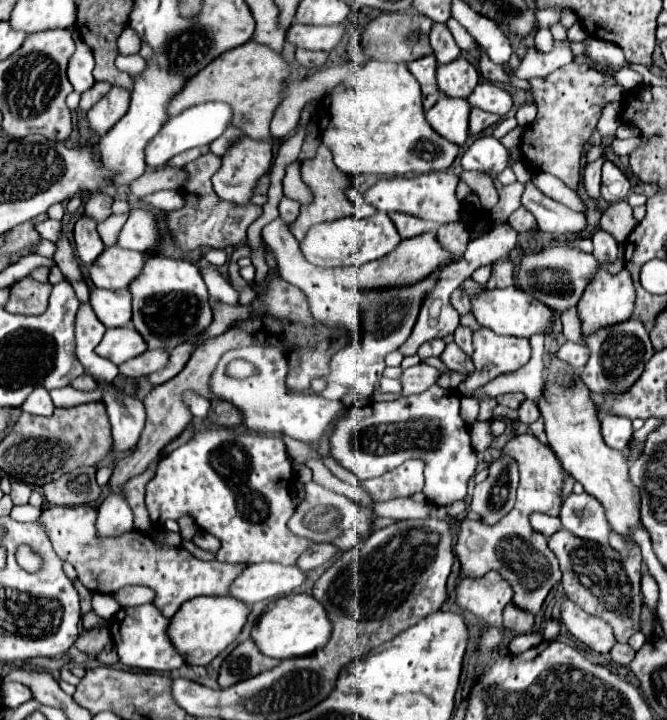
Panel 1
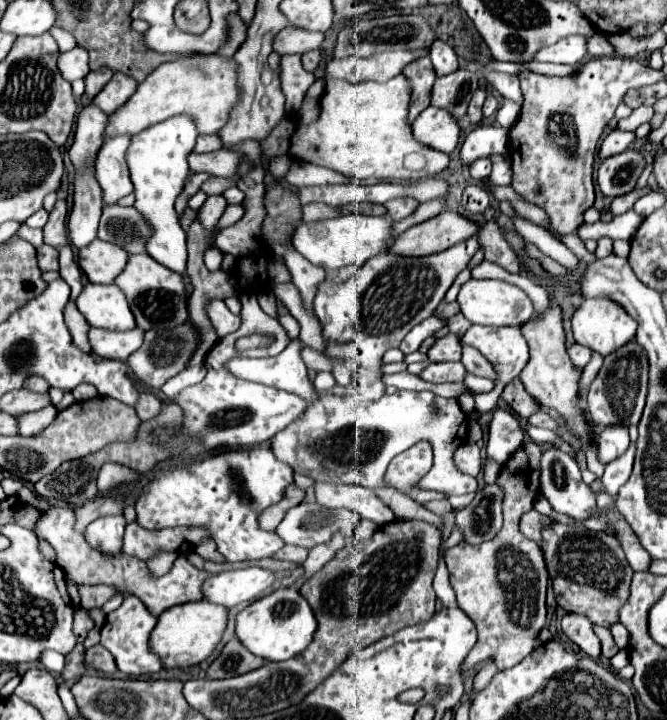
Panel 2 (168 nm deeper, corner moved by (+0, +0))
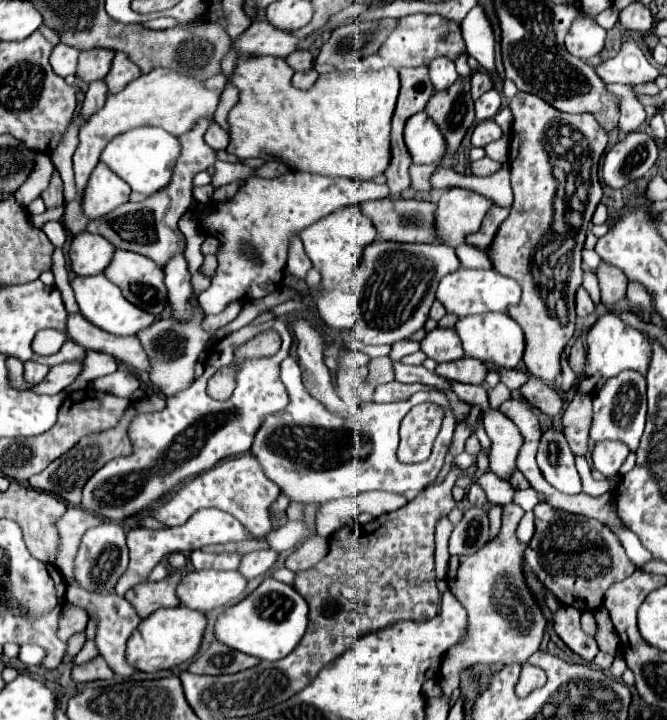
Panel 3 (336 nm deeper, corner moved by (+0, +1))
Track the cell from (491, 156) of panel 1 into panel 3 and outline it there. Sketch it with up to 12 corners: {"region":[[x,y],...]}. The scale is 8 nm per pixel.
{"region":[[484,120],[472,132],[472,144],[484,148],[502,136],[494,120]]}

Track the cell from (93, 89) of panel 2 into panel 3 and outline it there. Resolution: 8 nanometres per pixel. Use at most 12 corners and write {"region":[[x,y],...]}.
{"region":[[84,50],[76,76],[84,82],[108,74],[114,50]]}

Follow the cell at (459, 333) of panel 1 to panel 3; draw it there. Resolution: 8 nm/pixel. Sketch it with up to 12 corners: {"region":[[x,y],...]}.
{"region":[[520,368],[500,370],[500,380],[514,392],[530,374]]}

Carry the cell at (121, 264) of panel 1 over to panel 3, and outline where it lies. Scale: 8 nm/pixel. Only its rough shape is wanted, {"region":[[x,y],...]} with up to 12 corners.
{"region":[[90,232],[70,244],[70,268],[80,276],[104,272],[114,246]]}

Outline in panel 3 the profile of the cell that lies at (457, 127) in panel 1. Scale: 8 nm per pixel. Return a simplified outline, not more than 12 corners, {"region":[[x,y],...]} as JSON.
{"region":[[426,112],[408,118],[404,142],[414,164],[436,164],[444,138]]}

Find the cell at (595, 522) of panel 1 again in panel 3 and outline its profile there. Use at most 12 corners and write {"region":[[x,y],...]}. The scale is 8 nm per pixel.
{"region":[[562,430],[540,436],[538,468],[560,492],[582,492]]}

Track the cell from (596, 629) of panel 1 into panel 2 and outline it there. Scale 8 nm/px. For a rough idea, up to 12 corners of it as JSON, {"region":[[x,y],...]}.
{"region":[[566,613],[564,635],[598,659],[600,643],[586,615]]}

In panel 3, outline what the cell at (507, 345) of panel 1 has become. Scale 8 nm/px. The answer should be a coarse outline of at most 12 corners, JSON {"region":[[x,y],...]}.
{"region":[[508,314],[460,318],[466,358],[516,368],[524,334]]}

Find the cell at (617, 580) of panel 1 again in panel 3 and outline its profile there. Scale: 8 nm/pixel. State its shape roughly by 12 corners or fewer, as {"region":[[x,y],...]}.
{"region":[[534,506],[524,562],[594,612],[636,566],[596,518]]}

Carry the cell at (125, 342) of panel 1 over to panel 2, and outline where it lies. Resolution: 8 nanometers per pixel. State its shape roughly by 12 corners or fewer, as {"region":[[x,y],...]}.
{"region":[[92,327],[98,357],[126,361],[144,343],[144,331]]}

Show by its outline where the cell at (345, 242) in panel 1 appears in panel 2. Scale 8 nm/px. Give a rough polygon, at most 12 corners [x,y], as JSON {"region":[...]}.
{"region":[[362,213],[300,223],[294,249],[328,271],[388,249],[392,221]]}

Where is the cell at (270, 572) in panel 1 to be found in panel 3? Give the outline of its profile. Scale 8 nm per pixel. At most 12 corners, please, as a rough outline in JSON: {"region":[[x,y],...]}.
{"region":[[192,570],[178,584],[182,606],[208,612],[246,588],[238,572]]}

